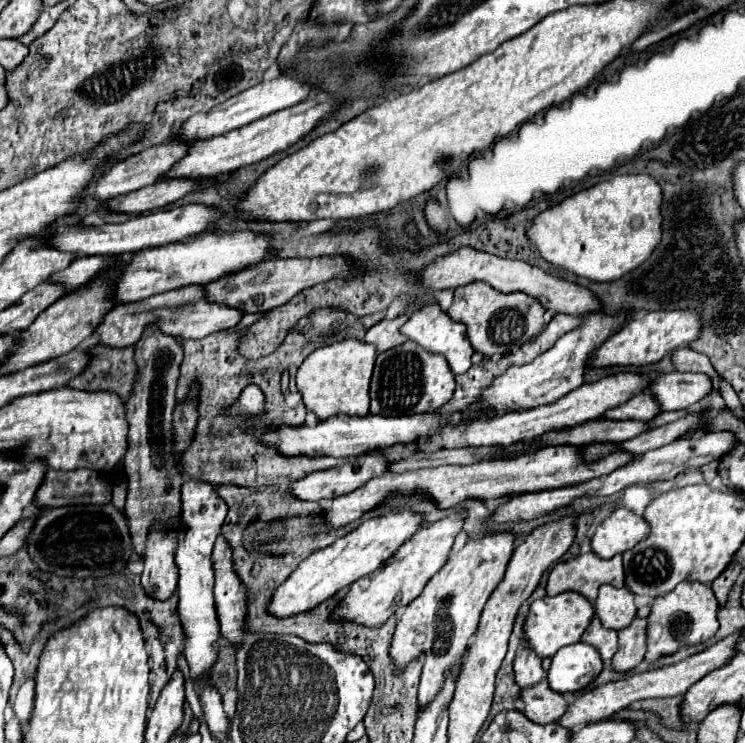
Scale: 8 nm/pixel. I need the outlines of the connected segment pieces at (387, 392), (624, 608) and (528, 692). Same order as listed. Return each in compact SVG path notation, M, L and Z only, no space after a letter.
M407 340L405 344L377 356L371 378L371 414L409 416L435 412L451 400L453 390L455 378L445 356L429 352L413 340Z
M611 584L601 586L599 598L595 602L595 614L605 628L623 630L637 614L633 592L627 592L627 588L615 588Z
M539 682L531 688L523 688L519 698L523 700L525 708L523 714L537 724L551 724L557 722L563 712L567 710L567 698L553 692L547 682Z

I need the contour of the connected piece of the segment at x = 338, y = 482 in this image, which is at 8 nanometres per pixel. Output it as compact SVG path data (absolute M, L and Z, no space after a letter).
M359 456L341 468L311 472L287 486L287 494L299 500L335 498L363 486L367 480L387 472L383 456Z

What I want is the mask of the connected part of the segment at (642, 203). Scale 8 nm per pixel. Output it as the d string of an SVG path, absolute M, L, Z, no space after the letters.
M647 174L615 176L541 212L529 230L539 254L557 268L597 282L617 280L651 256L661 238L661 188Z

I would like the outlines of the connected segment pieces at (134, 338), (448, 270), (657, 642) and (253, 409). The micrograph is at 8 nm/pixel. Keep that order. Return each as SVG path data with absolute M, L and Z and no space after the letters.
M187 286L171 292L163 292L157 296L151 296L147 300L139 300L133 304L119 304L119 308L111 308L107 316L103 316L99 328L95 330L99 334L99 344L111 346L111 348L127 348L135 346L147 324L157 324L159 330L167 336L175 336L181 340L187 338L203 338L213 332L221 332L227 328L233 328L241 320L243 312L231 306L223 304L209 304L207 296L203 296L201 286Z
M459 248L457 252L453 252L449 256L437 258L433 264L429 264L423 270L421 284L431 290L445 290L445 288L459 288L463 284L471 284L477 280L497 288L499 292L525 292L525 294L537 298L545 308L553 308L555 312L561 312L561 314L587 316L587 314L603 310L603 304L595 298L595 294L575 282L567 282L563 278L551 276L551 274L543 272L541 268L535 268L527 262L497 258L493 254L477 252L473 248Z
M683 582L675 590L671 590L665 596L655 598L651 606L651 614L647 618L647 662L655 662L661 656L677 652L681 646L701 644L709 640L717 628L717 598L709 584L699 582Z
M253 384L247 386L241 392L237 404L233 406L233 414L239 414L243 418L263 414L263 394L261 394L261 390L257 386L253 386Z

